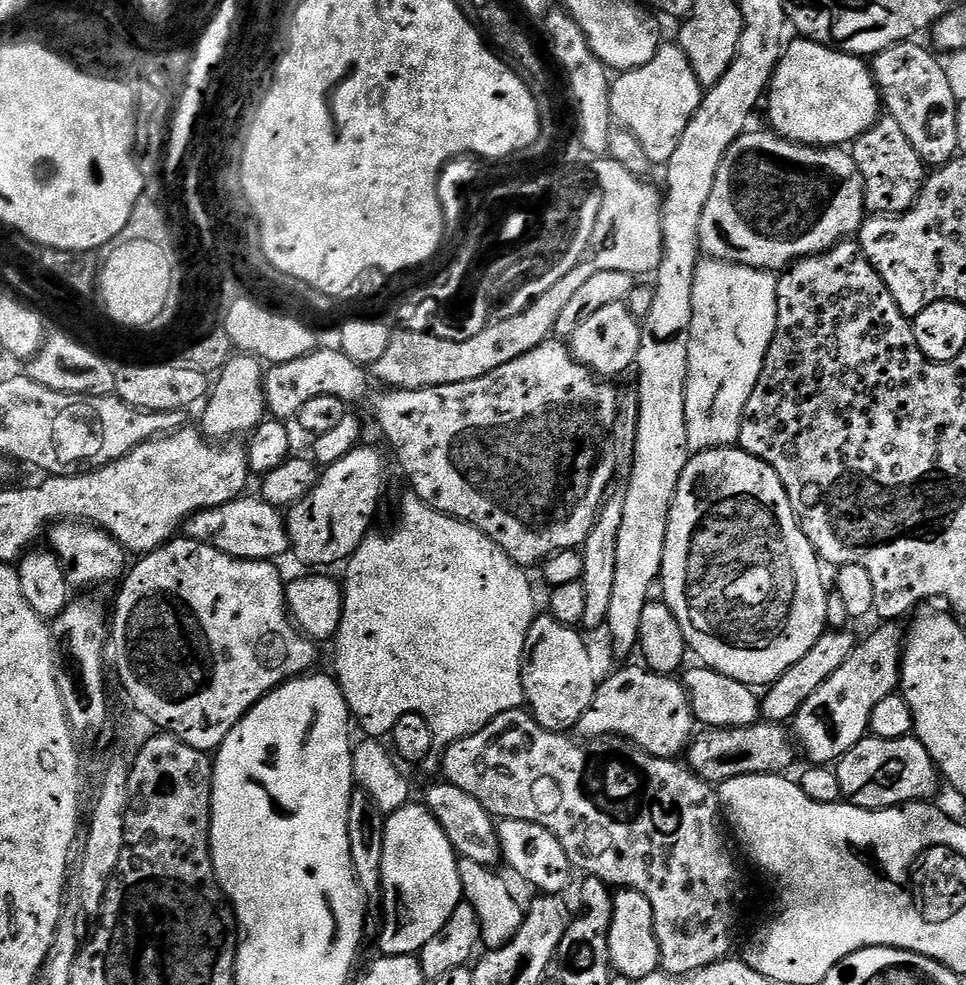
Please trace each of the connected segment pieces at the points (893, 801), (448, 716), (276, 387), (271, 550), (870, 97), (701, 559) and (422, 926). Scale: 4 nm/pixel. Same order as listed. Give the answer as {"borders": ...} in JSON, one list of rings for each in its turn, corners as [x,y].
{"borders":[[[[871,734],[864,737],[848,753],[836,761],[838,783],[847,803],[859,808],[898,808],[902,804],[928,802],[933,799],[942,777],[936,763],[930,758],[926,746],[915,735],[902,738],[878,738]]],[[[408,494],[408,497],[401,502],[400,512],[400,521],[393,526],[392,532],[386,533],[385,536],[369,534],[347,561],[348,581],[345,579],[342,584],[344,613],[340,623],[340,633],[336,635],[334,641],[334,647],[340,651],[340,657],[336,660],[334,679],[340,685],[342,694],[346,698],[349,713],[354,717],[359,731],[360,728],[364,731],[365,737],[387,737],[398,722],[398,718],[402,718],[402,714],[420,712],[422,718],[430,722],[430,730],[434,730],[436,745],[447,746],[474,735],[491,720],[498,718],[498,714],[506,714],[506,710],[514,710],[525,703],[522,662],[526,651],[526,634],[530,630],[532,621],[538,615],[536,596],[532,593],[532,584],[528,581],[527,574],[524,573],[527,571],[521,565],[514,563],[489,536],[482,534],[482,530],[434,510],[415,494]]],[[[317,347],[316,351],[302,358],[294,358],[294,362],[282,362],[271,365],[264,378],[264,393],[268,399],[268,412],[275,419],[285,422],[299,417],[302,406],[310,402],[310,398],[318,398],[322,394],[330,394],[334,398],[342,398],[344,403],[355,406],[359,400],[368,396],[368,376],[365,365],[354,362],[354,358],[346,358],[339,347]]],[[[241,495],[217,508],[207,508],[194,513],[190,519],[184,521],[183,535],[206,546],[214,546],[214,550],[239,560],[276,562],[279,561],[279,556],[289,555],[290,545],[285,513],[255,495],[252,495],[253,497],[248,495]]],[[[796,38],[787,45],[784,56],[772,74],[766,93],[768,120],[771,131],[787,136],[796,144],[813,146],[848,146],[866,130],[870,130],[882,116],[882,97],[876,87],[871,67],[861,57],[852,56],[826,44]]],[[[729,446],[727,448],[711,448],[708,452],[697,452],[691,457],[684,471],[684,476],[678,482],[676,487],[676,499],[674,506],[670,510],[668,515],[668,542],[666,545],[666,583],[667,583],[667,597],[666,602],[670,606],[670,610],[676,612],[678,618],[678,626],[684,628],[684,637],[686,642],[690,645],[693,653],[700,652],[701,661],[706,662],[707,667],[716,668],[718,674],[726,674],[727,676],[733,676],[738,682],[747,684],[749,686],[757,686],[756,684],[764,684],[763,686],[772,685],[779,676],[786,674],[788,668],[792,668],[796,665],[797,660],[806,658],[806,654],[810,654],[812,644],[818,642],[818,638],[822,635],[822,630],[828,628],[828,619],[826,618],[826,606],[828,605],[828,598],[830,595],[829,589],[820,588],[820,568],[822,569],[822,561],[819,556],[813,553],[810,542],[804,539],[804,532],[801,530],[797,521],[794,510],[788,506],[788,495],[786,490],[780,485],[780,479],[776,471],[766,463],[764,460],[756,460],[748,452],[741,450],[736,446]]],[[[409,802],[385,819],[380,871],[384,925],[380,928],[379,951],[383,955],[416,956],[446,926],[450,914],[462,902],[459,864],[446,830],[423,803]]]]}

